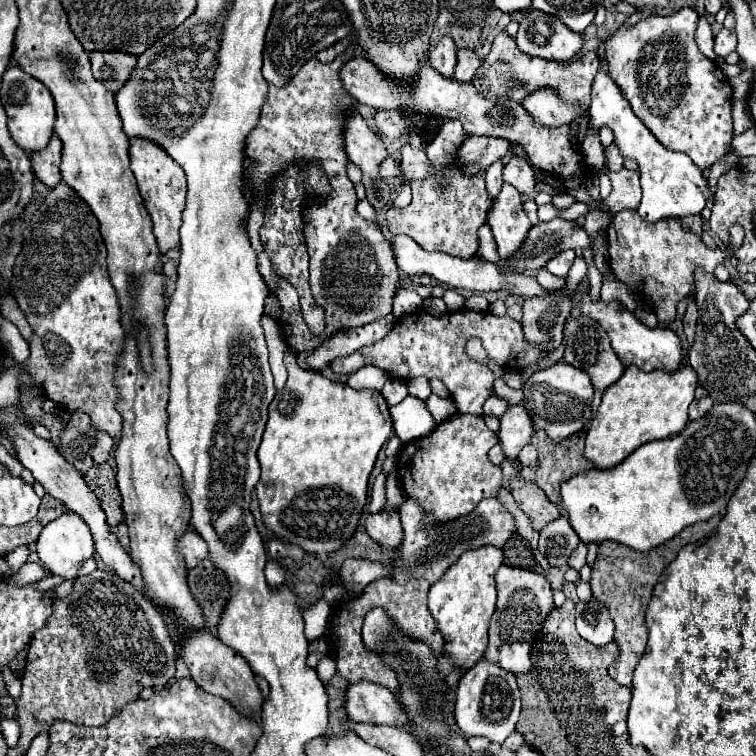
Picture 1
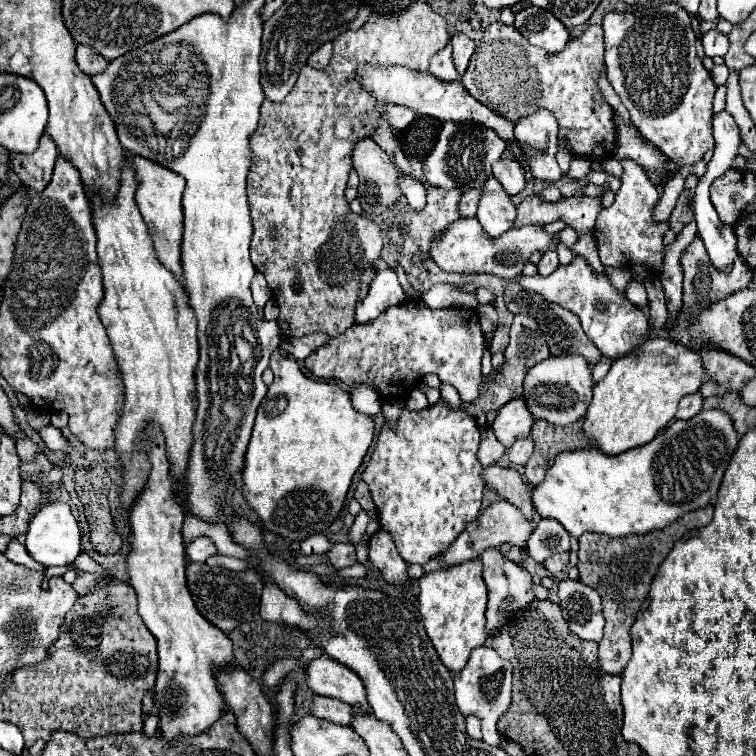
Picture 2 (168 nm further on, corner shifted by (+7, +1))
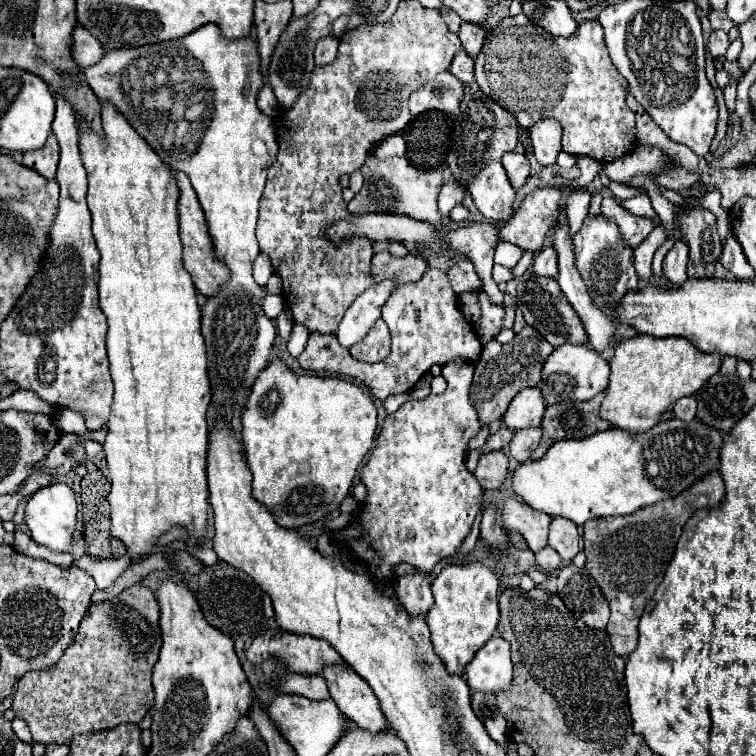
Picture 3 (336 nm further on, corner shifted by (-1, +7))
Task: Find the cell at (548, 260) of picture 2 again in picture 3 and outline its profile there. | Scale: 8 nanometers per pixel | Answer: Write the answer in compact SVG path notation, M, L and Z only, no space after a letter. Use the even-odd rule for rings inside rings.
M552 246L542 248L536 254L532 268L534 268L536 276L552 276L554 278L558 274L558 264L556 264L556 252L554 252L554 248Z

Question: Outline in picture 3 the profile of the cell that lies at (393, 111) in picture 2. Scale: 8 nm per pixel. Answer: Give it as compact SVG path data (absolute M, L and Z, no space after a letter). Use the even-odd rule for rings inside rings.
M440 72L432 82L418 88L410 96L410 112L418 116L426 110L444 110L450 116L458 116L464 88L466 86L456 76L450 72Z

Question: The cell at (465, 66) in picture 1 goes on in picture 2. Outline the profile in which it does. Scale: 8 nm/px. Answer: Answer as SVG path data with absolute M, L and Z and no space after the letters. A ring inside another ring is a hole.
M456 34L456 36L452 36L450 44L454 48L454 64L456 64L456 70L462 76L462 72L468 68L468 62L470 62L472 52L474 52L474 42L470 38L466 38L464 34Z

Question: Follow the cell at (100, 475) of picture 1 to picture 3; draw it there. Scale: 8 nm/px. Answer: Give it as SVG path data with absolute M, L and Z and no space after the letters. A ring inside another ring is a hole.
M86 462L88 474L82 478L82 488L80 488L80 498L82 498L82 522L84 522L84 540L88 548L88 556L92 558L120 558L126 554L126 548L122 542L110 536L110 504L106 500L110 492L110 480L96 468L92 462Z

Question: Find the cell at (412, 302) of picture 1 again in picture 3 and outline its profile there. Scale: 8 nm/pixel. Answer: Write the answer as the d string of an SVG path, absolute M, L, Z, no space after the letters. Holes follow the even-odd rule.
M388 280L374 284L352 302L352 306L346 310L336 332L342 346L346 348L354 346L372 330L374 322L380 318L380 310L384 302L388 300L392 292L392 284L394 282L388 282Z

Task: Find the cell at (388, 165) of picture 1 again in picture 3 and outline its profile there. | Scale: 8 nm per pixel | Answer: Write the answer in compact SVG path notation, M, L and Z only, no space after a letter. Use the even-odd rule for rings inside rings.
M450 180L450 182L446 182L446 184L442 186L442 190L440 190L438 208L440 208L440 212L442 212L444 216L448 216L450 210L452 210L454 206L458 206L458 204L464 204L464 200L466 200L466 188L464 188L460 182Z

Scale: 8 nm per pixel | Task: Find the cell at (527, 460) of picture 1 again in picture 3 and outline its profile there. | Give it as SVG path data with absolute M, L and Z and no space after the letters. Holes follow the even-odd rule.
M522 428L514 434L510 442L510 454L518 462L526 462L530 460L530 454L532 450L536 450L538 444L540 444L540 428Z

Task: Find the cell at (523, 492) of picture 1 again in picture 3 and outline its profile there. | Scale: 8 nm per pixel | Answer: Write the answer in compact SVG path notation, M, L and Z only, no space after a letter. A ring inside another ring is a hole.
M504 452L480 454L474 476L484 490L498 490L506 474L508 474L508 456L504 456Z

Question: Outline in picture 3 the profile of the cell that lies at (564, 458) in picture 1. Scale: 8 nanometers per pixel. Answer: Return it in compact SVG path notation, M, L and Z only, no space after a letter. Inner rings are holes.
M604 392L586 402L556 402L546 408L542 420L542 440L540 446L532 452L532 458L542 458L546 450L566 438L586 438L600 430L608 430L610 422L600 418L600 404L604 400Z

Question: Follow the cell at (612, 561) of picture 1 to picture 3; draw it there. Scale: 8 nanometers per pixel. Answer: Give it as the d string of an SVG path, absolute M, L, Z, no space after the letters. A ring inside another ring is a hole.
M716 470L716 474L708 474L708 478L694 482L688 490L684 490L684 494L668 498L668 502L656 502L656 506L646 506L644 510L636 510L636 514L620 518L596 518L584 524L586 568L610 604L612 616L606 632L618 656L626 658L638 644L638 620L664 578L682 526L696 510L720 506L722 498L724 482Z

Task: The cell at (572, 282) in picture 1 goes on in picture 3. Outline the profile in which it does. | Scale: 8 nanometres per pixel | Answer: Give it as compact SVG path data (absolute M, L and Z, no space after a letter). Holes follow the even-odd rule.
M574 190L568 194L566 198L566 216L568 216L568 224L570 224L570 234L574 236L580 228L582 222L588 214L590 208L590 194L586 190Z

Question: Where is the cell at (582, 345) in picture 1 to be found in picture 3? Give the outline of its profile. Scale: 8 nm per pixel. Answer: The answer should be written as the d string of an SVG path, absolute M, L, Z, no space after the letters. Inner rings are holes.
M530 276L528 280L522 280L518 284L518 294L516 294L518 306L522 308L524 320L526 324L530 324L532 328L536 328L554 348L562 346L564 342L570 344L586 344L586 330L580 324L578 314L574 312L574 308L566 302L558 282L554 278L538 278L538 276Z

